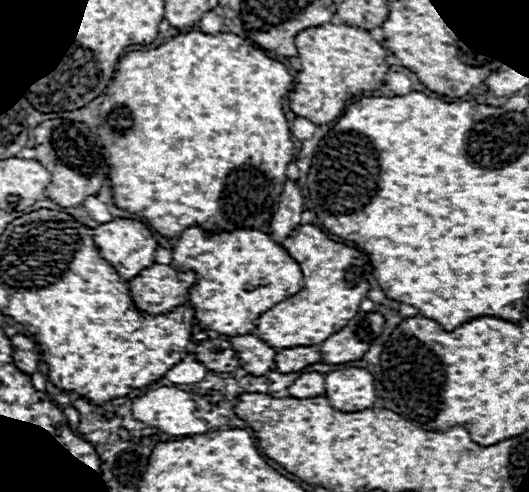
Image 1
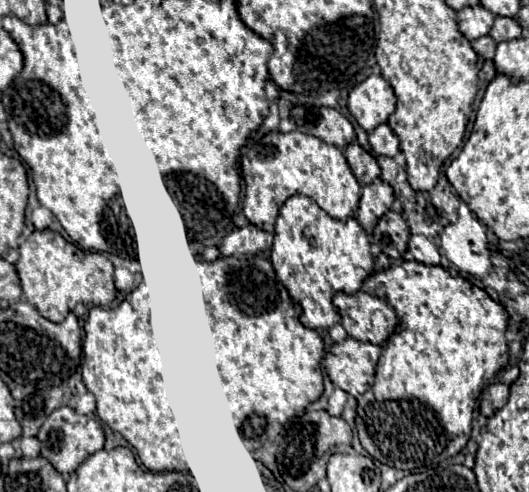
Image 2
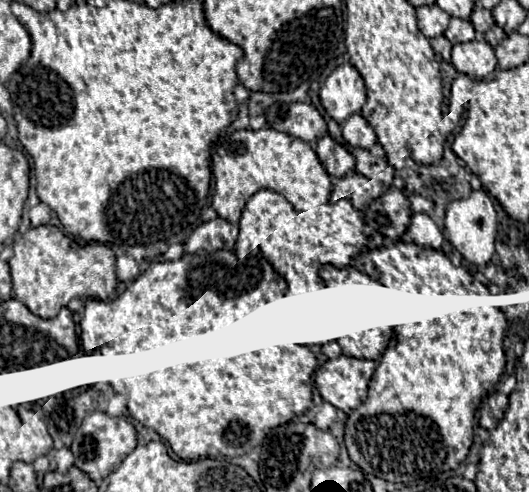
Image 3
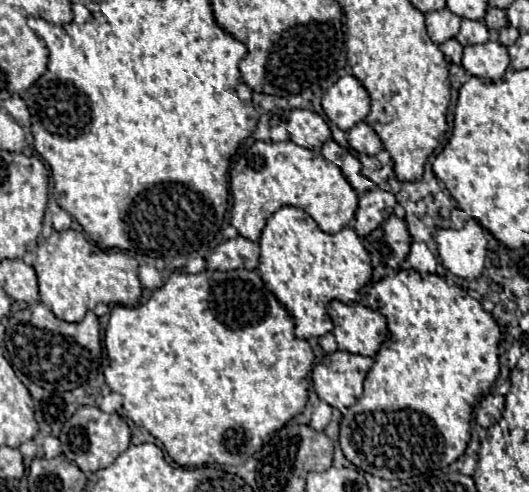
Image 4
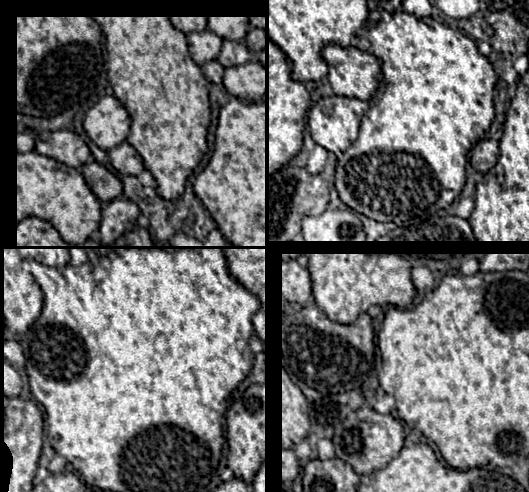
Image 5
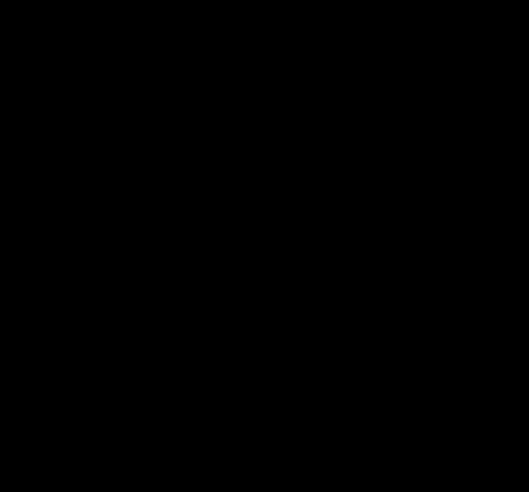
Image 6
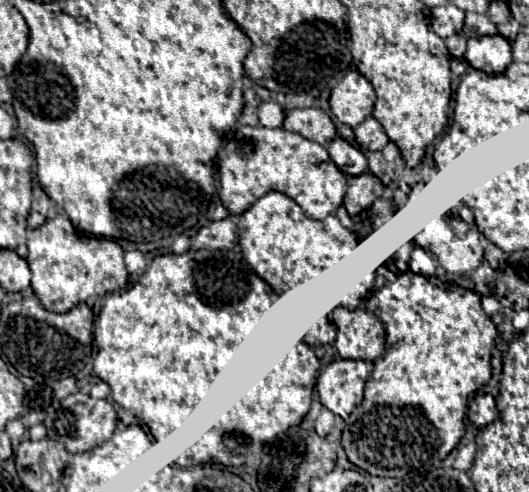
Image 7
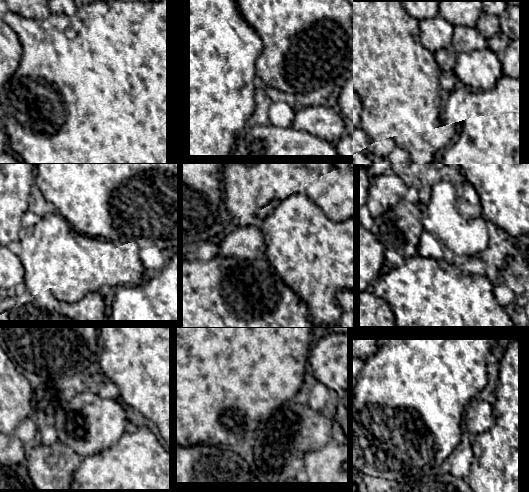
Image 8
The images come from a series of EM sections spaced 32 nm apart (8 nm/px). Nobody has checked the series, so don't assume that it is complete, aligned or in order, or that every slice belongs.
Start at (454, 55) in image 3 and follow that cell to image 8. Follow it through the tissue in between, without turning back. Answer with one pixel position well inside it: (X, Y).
(480, 70)

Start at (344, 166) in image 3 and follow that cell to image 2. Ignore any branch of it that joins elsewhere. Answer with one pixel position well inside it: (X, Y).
(364, 167)

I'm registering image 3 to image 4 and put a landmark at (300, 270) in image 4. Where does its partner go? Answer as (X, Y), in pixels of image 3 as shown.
(294, 236)

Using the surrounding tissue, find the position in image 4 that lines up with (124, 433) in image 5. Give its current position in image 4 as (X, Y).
(130, 189)

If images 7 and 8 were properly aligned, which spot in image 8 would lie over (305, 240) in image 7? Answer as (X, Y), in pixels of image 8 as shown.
(329, 245)

